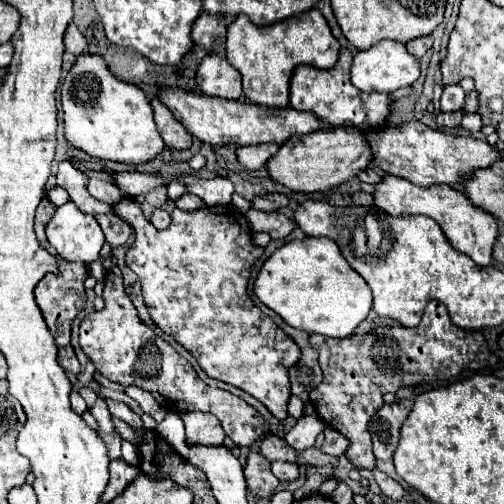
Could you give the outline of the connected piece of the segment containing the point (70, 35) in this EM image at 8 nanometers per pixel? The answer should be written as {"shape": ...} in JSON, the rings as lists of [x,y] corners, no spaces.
{"shape":[[[70,23],[68,25],[68,29],[66,29],[66,35],[64,35],[64,45],[66,45],[66,51],[68,53],[72,53],[72,55],[82,55],[82,53],[86,53],[86,39],[84,39],[84,35],[78,31],[78,27],[74,25],[74,23]]]}

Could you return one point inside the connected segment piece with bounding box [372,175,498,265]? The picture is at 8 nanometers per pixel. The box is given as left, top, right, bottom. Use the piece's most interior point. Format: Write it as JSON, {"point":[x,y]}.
{"point":[470,230]}

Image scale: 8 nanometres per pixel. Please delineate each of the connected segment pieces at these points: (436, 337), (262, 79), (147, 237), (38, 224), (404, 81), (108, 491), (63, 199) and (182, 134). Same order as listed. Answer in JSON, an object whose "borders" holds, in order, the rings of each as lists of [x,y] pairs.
{"borders":[[[[430,301],[418,327],[386,327],[370,335],[350,335],[348,339],[324,339],[312,335],[310,345],[320,353],[324,381],[310,393],[310,401],[322,421],[348,435],[350,449],[346,457],[360,469],[374,469],[372,439],[368,423],[382,407],[384,393],[396,393],[400,387],[418,387],[422,383],[448,381],[464,371],[480,371],[494,367],[498,357],[488,349],[480,331],[464,331],[456,327],[440,301]]],[[[314,7],[296,17],[288,17],[274,25],[254,25],[246,15],[238,15],[226,37],[226,59],[242,75],[244,95],[266,107],[286,107],[290,77],[298,65],[312,65],[318,69],[332,69],[336,65],[340,43],[332,35],[324,15]]],[[[124,199],[116,205],[118,215],[128,221],[136,231],[134,245],[126,251],[126,265],[140,277],[142,297],[148,307],[152,321],[168,335],[176,339],[186,351],[190,351],[202,371],[218,381],[240,387],[242,391],[256,397],[260,403],[268,407],[268,411],[284,421],[288,417],[288,399],[290,399],[290,379],[288,367],[292,367],[298,357],[298,345],[284,335],[280,327],[274,325],[270,317],[266,317],[248,295],[248,281],[252,265],[262,257],[264,249],[254,247],[252,229],[248,227],[248,219],[234,205],[218,205],[218,207],[202,207],[196,211],[174,209],[172,223],[168,229],[158,231],[140,211],[140,205],[132,199]]],[[[44,197],[42,199],[42,203],[38,205],[38,209],[36,209],[36,219],[34,219],[34,233],[36,233],[36,237],[38,237],[38,243],[44,247],[44,249],[52,249],[50,245],[48,245],[48,241],[46,241],[46,235],[44,235],[44,227],[46,227],[46,223],[48,223],[48,219],[54,215],[54,211],[56,211],[56,207]]],[[[380,41],[374,47],[370,47],[368,51],[356,53],[350,75],[352,75],[352,85],[358,87],[360,91],[390,93],[390,91],[396,91],[400,87],[412,85],[420,77],[420,61],[412,59],[412,55],[408,55],[408,51],[402,43]]],[[[122,459],[110,461],[110,481],[108,481],[108,485],[106,485],[100,501],[110,503],[114,497],[118,497],[118,495],[126,489],[126,485],[128,485],[138,473],[140,473],[138,467],[132,467],[132,465],[128,465],[128,463],[124,463]]],[[[55,186],[46,193],[49,200],[57,207],[68,202],[70,199],[68,193],[61,187]]],[[[154,97],[152,99],[152,109],[154,109],[154,119],[158,125],[158,131],[164,139],[164,143],[170,149],[190,149],[192,147],[192,135],[184,129],[184,125],[180,125],[170,111]]]]}

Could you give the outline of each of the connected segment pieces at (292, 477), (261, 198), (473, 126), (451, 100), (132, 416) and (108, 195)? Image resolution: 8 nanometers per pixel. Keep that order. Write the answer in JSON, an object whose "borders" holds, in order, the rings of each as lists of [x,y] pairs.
{"borders":[[[[283,461],[271,463],[271,471],[280,481],[296,481],[300,477],[299,465]]],[[[268,193],[268,195],[258,195],[252,203],[256,209],[262,209],[262,211],[278,211],[280,207],[286,207],[288,201],[290,201],[290,197],[286,197],[286,195]]],[[[466,113],[464,117],[462,117],[462,127],[464,129],[468,129],[468,131],[480,131],[480,127],[482,127],[482,119],[480,119],[480,115],[476,115],[476,113]]],[[[446,85],[440,97],[440,107],[442,111],[460,111],[460,107],[464,105],[464,99],[466,95],[460,85]]],[[[108,399],[108,409],[114,417],[120,417],[122,421],[126,421],[132,429],[142,429],[142,419],[128,407],[128,405],[122,405],[122,403],[116,403],[116,401],[110,401]]],[[[90,179],[88,191],[90,191],[90,195],[96,197],[98,201],[106,201],[106,203],[110,203],[110,205],[118,203],[118,199],[120,199],[118,187],[114,187],[112,183],[102,181],[102,179]]]]}

